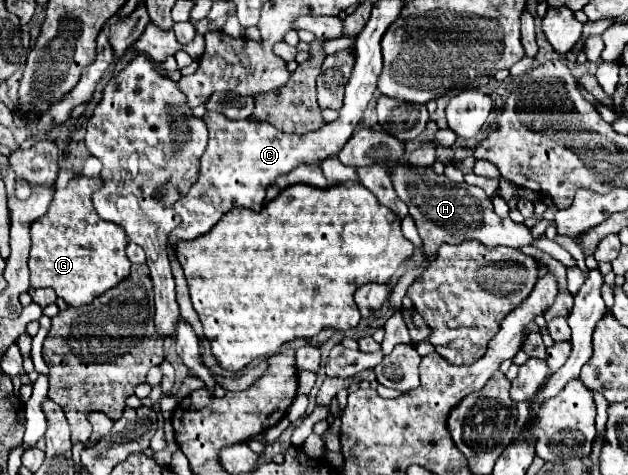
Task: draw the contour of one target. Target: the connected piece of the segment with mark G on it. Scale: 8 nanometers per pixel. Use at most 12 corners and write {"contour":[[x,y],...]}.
{"contour":[[71,178],[31,224],[31,286],[91,304],[129,276],[123,228]]}

